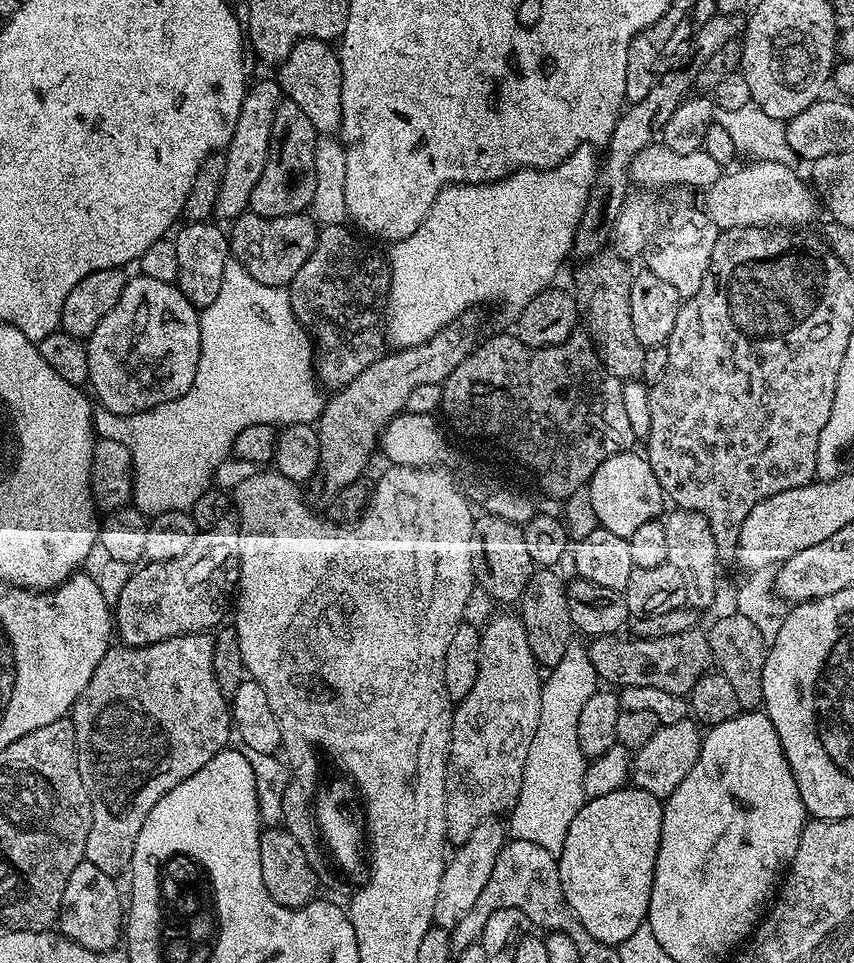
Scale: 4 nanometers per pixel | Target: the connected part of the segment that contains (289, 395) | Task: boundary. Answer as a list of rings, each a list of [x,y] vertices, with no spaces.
[[[229,258],[222,273],[222,290],[218,290],[218,298],[200,312],[200,357],[190,390],[176,400],[129,416],[93,407],[92,426],[99,439],[122,442],[122,446],[130,450],[131,503],[145,517],[151,518],[164,512],[191,510],[194,502],[198,502],[213,483],[218,465],[232,455],[234,438],[242,434],[246,426],[315,425],[324,412],[325,403],[325,393],[318,387],[316,378],[314,344],[296,321],[287,287],[266,286],[250,278],[238,261]]]

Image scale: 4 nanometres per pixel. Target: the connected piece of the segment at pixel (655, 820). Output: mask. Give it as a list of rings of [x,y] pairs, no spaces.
[[[625,786],[617,792],[602,794],[602,798],[585,799],[582,810],[578,810],[574,822],[570,822],[566,846],[562,846],[558,857],[562,894],[578,922],[582,922],[598,942],[618,946],[626,942],[634,930],[645,927],[663,817],[664,806],[660,798],[635,786]]]

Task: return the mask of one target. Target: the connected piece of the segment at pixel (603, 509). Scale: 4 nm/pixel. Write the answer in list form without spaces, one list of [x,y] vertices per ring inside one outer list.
[[[636,450],[619,452],[606,458],[606,462],[602,462],[598,470],[594,470],[592,479],[586,485],[586,491],[597,525],[619,536],[634,534],[638,526],[657,519],[665,511],[666,497],[662,486],[658,478],[654,478],[654,470],[650,470],[648,459],[641,453],[639,456]]]

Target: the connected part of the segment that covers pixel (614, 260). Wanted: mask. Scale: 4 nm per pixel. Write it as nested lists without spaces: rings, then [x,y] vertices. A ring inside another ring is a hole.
[[[603,250],[597,256],[589,256],[576,272],[576,311],[583,331],[592,339],[594,350],[610,370],[621,380],[634,380],[642,377],[642,358],[644,350],[634,334],[630,323],[630,286],[633,273],[628,272],[629,261],[612,250]]]

